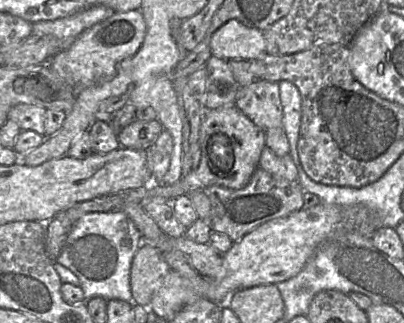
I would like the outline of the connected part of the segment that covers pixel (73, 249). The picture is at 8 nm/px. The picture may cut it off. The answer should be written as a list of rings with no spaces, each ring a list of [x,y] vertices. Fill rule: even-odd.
[[[123,210],[90,212],[74,224],[55,261],[78,277],[86,300],[102,297],[107,301],[119,299],[138,305],[133,303],[130,270],[142,238],[135,223]]]

